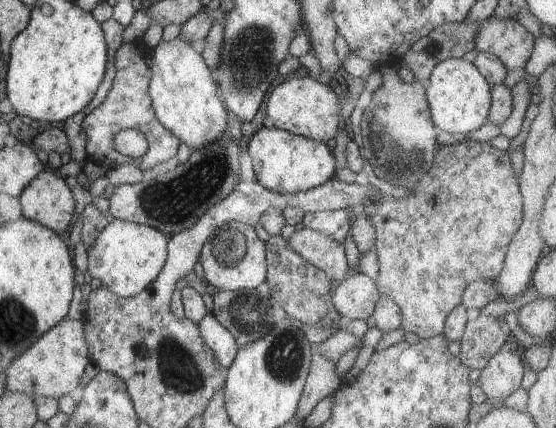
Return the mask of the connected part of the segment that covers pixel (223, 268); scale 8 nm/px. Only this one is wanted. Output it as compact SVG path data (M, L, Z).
M244 222L223 223L214 228L201 249L200 265L204 270L204 280L218 290L254 289L267 279L266 246L252 226Z

